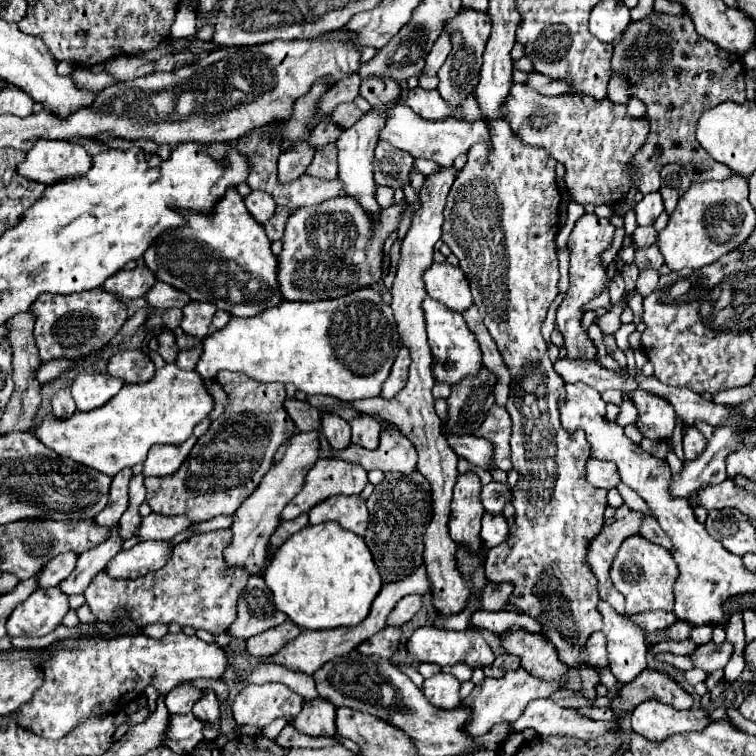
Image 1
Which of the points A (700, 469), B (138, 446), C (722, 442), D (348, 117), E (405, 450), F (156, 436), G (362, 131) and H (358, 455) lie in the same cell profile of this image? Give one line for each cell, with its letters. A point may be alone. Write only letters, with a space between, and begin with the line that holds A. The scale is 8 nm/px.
A C
B F
D
E H
G

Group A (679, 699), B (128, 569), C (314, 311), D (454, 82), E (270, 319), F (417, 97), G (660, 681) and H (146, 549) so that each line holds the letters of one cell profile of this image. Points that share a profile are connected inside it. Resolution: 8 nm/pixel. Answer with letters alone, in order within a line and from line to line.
A G
B H
C E
D
F

